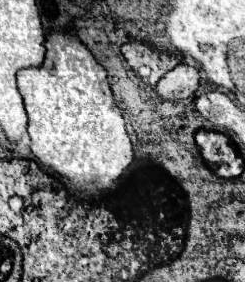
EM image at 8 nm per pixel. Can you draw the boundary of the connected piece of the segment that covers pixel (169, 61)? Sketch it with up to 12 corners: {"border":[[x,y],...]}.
{"border":[[125,43],[121,53],[143,83],[155,85],[181,55]]}

